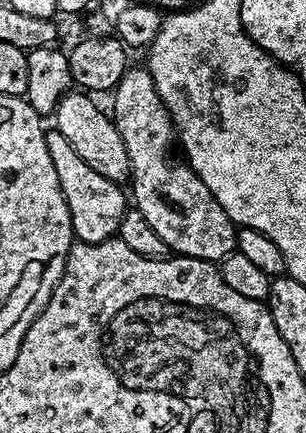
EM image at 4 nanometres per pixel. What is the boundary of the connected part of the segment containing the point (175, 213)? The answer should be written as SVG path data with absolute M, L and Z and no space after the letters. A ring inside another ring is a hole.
M129 68L128 72L124 74L124 78L117 83L114 96L116 98L112 101L110 113L122 135L122 143L126 143L126 155L130 155L130 167L132 168L130 197L135 208L142 211L146 223L150 223L150 227L154 227L154 231L158 231L158 235L162 235L162 239L168 244L168 248L173 254L182 257L193 257L219 263L224 260L226 255L236 252L238 227L228 218L226 211L222 211L218 199L214 199L214 195L210 195L206 183L202 183L202 179L198 179L198 175L187 163L175 165L172 161L164 161L164 156L171 151L172 145L174 149L174 126L172 116L168 114L168 109L162 103L158 91L154 87L154 79L148 74L147 68Z

